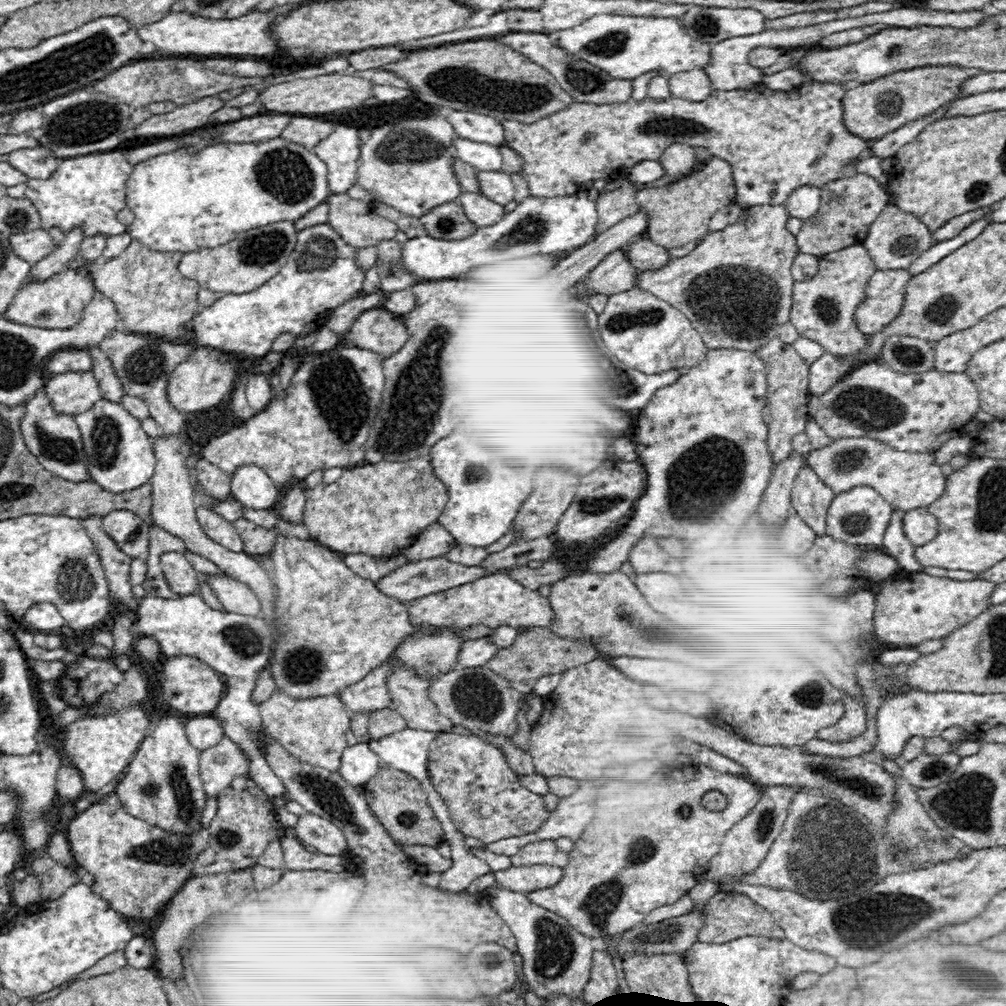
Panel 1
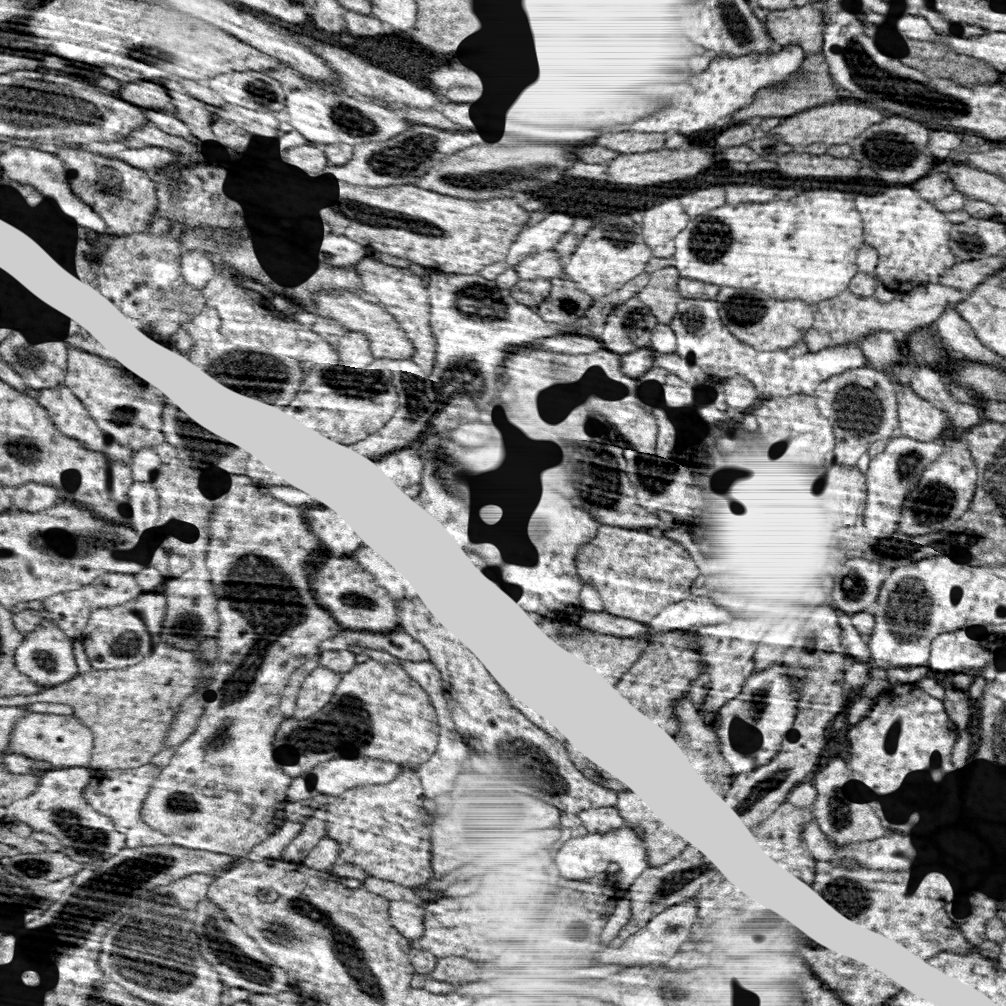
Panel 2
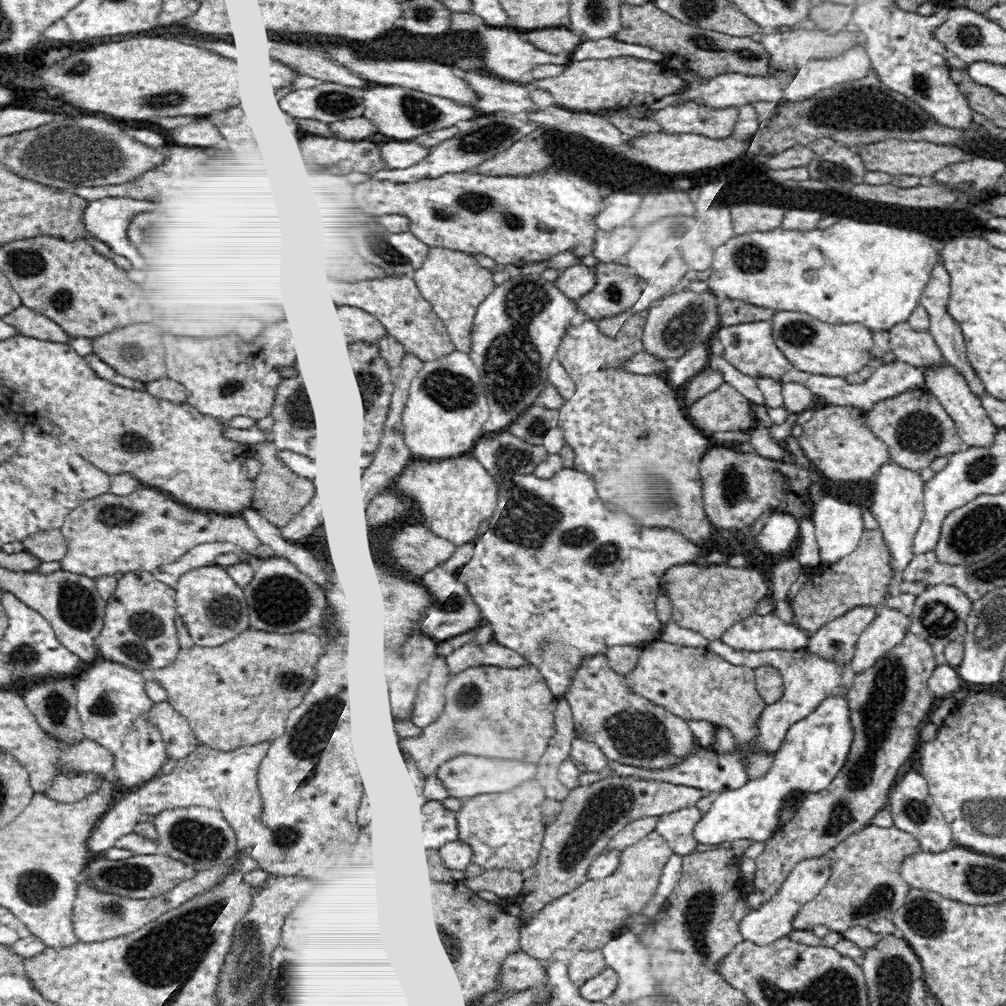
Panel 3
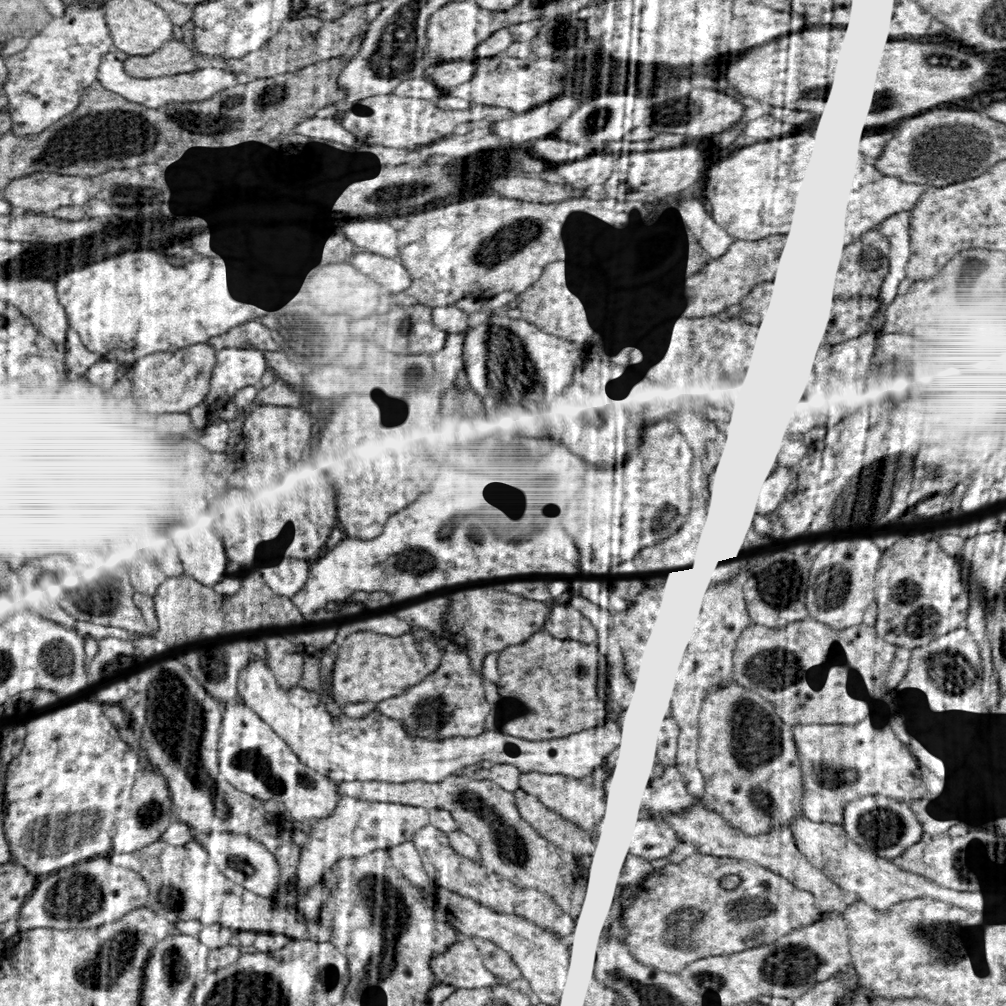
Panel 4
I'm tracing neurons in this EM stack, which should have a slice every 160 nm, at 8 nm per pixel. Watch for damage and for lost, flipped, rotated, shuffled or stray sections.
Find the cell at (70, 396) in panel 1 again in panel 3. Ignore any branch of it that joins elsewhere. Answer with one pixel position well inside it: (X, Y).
(975, 430)

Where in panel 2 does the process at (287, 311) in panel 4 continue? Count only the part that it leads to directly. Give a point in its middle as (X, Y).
(628, 328)

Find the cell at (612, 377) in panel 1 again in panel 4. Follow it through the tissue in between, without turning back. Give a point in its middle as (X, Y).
(513, 367)

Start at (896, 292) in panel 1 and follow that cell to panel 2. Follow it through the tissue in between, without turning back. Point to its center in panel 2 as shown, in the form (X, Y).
(68, 416)

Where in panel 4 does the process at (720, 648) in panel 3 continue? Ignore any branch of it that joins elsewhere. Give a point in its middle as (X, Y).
(380, 749)

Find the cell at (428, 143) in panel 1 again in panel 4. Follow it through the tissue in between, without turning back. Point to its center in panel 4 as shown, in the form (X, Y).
(340, 288)

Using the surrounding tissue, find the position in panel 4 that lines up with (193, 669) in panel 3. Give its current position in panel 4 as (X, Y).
(872, 645)

